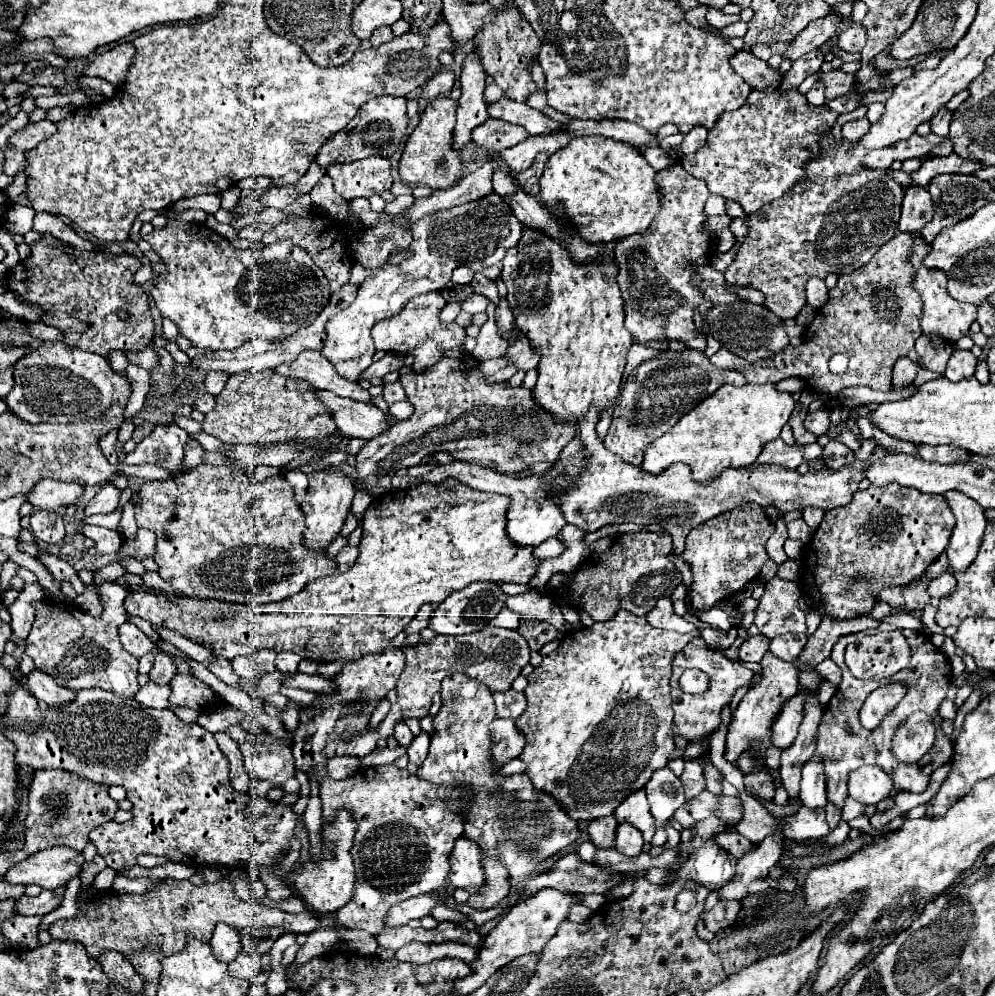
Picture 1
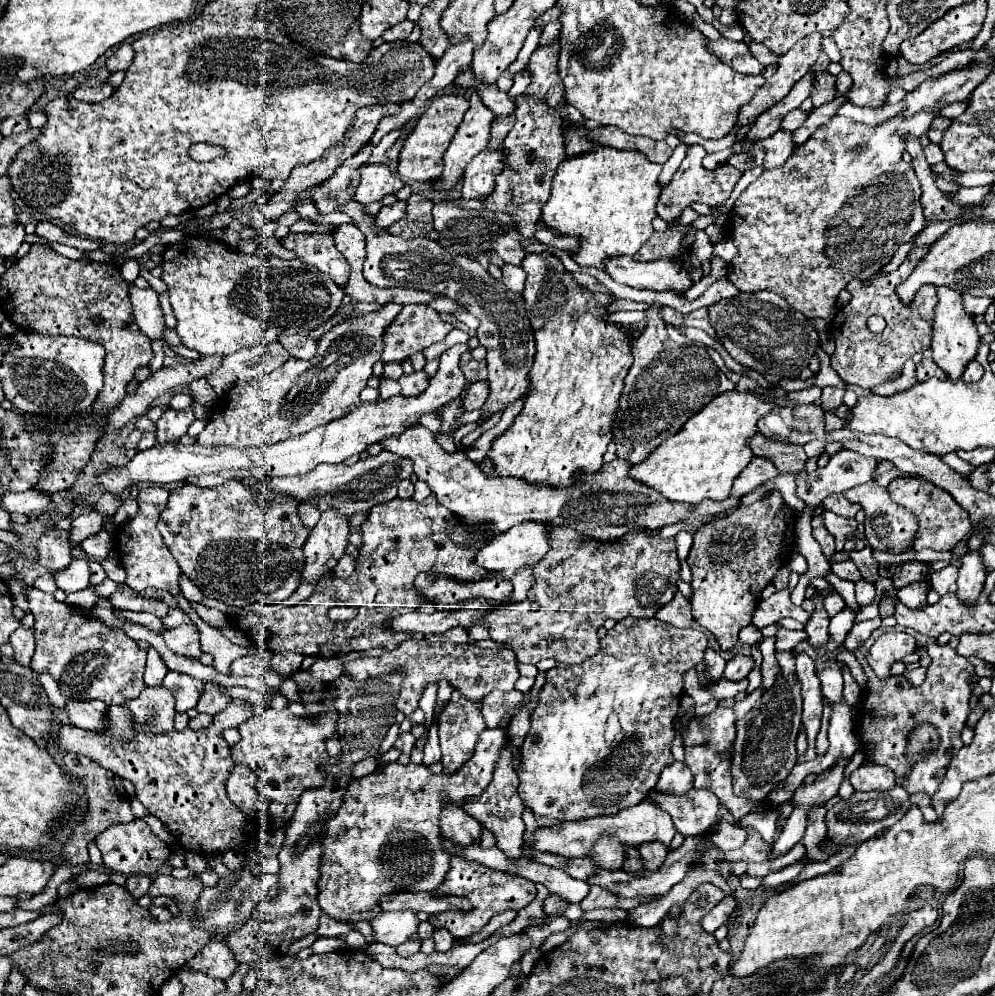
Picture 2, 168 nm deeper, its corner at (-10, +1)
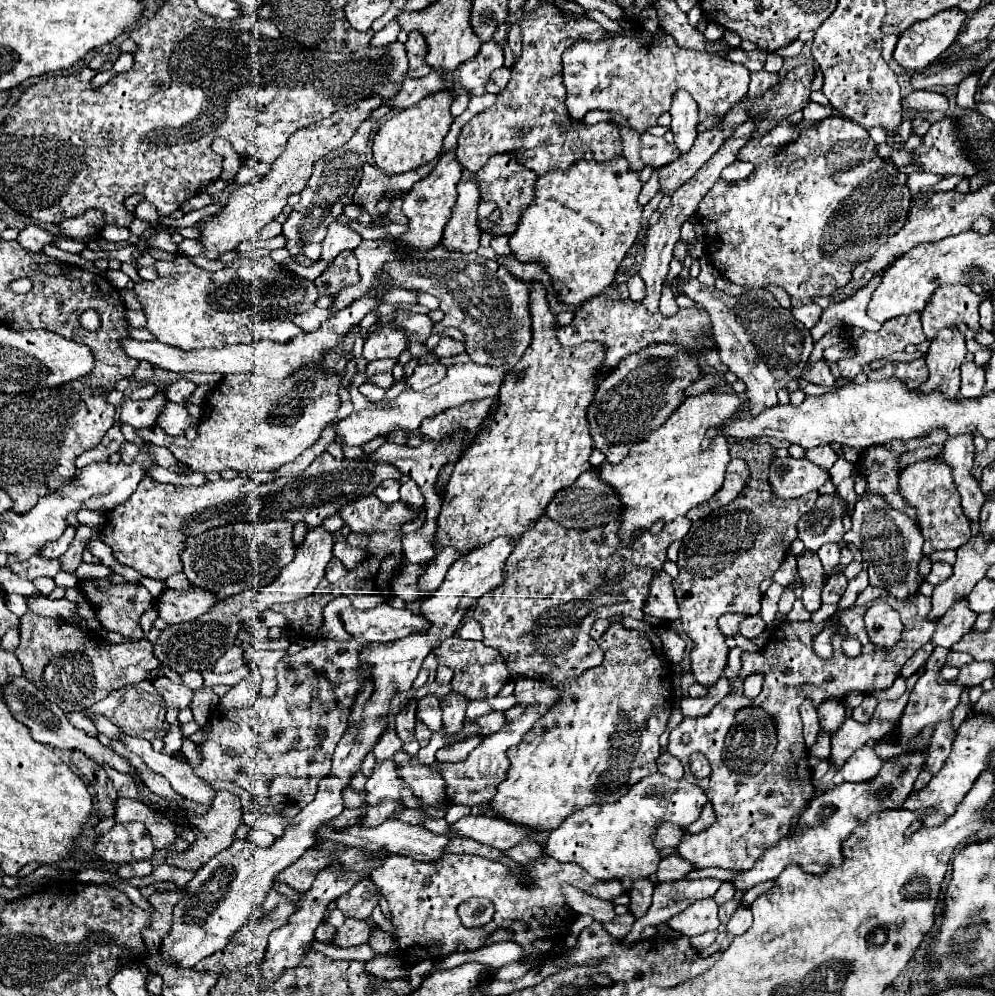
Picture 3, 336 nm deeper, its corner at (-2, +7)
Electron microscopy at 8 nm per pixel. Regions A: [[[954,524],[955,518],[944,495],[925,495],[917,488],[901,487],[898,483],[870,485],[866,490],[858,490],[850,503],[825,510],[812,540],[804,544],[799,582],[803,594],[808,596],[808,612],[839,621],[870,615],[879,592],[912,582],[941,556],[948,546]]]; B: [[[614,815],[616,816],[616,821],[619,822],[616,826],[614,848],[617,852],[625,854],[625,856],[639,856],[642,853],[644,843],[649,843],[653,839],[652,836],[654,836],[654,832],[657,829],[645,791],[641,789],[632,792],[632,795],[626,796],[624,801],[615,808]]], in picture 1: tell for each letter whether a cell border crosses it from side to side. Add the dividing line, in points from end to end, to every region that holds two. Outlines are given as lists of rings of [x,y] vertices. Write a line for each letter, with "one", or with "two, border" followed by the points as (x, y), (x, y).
A: one
B: two, border (619, 823), (630, 823), (640, 832), (645, 841)

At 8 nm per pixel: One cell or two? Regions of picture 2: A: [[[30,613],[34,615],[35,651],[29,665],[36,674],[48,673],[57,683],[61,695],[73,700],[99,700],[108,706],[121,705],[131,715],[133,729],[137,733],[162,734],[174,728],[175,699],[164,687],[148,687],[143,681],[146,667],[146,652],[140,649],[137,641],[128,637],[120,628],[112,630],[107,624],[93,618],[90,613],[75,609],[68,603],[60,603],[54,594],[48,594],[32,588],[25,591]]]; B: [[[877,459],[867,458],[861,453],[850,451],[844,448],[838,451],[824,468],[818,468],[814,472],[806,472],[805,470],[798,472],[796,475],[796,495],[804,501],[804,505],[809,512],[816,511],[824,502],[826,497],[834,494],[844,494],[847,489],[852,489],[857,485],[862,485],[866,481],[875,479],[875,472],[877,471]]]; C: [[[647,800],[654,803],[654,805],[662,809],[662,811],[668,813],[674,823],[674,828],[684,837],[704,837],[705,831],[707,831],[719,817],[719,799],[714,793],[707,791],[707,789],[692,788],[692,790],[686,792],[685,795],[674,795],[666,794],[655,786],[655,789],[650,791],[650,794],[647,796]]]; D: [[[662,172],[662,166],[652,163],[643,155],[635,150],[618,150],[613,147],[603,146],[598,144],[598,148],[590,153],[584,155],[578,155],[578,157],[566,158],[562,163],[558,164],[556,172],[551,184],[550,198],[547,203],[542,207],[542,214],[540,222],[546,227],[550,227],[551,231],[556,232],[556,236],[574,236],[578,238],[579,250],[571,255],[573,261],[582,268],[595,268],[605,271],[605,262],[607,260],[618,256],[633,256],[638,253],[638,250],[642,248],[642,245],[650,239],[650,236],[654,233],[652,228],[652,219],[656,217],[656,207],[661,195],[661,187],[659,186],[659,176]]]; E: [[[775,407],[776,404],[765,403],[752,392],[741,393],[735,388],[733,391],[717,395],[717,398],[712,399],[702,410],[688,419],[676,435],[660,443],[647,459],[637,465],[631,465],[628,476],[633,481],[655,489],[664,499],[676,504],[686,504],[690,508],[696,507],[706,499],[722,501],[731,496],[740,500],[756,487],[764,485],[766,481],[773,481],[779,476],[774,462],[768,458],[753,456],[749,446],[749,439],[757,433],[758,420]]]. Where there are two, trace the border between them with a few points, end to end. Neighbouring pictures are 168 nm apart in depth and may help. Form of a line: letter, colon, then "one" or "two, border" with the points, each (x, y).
A: two, border (147, 686), (134, 698), (128, 698), (120, 704)
B: one
C: one
D: one
E: two, border (753, 456), (733, 479), (729, 490), (730, 495)

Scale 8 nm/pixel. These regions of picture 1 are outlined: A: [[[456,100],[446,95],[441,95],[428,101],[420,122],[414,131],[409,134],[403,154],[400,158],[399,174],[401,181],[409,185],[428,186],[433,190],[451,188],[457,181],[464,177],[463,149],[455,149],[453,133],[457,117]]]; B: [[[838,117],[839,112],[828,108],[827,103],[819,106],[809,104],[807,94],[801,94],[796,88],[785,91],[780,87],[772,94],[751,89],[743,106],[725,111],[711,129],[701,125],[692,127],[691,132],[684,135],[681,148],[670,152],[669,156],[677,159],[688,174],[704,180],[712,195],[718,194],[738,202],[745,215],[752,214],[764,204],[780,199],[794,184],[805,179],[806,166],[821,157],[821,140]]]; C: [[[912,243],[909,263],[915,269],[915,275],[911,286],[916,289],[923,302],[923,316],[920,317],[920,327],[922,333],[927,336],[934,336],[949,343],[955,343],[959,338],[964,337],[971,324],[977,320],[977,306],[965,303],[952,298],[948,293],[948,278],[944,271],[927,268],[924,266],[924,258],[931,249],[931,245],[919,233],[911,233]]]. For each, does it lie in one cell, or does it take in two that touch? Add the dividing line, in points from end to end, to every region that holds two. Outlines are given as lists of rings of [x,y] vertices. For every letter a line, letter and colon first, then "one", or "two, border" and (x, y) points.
A: one
B: two, border (708, 129), (703, 144), (693, 153), (685, 154), (678, 160)
C: one

